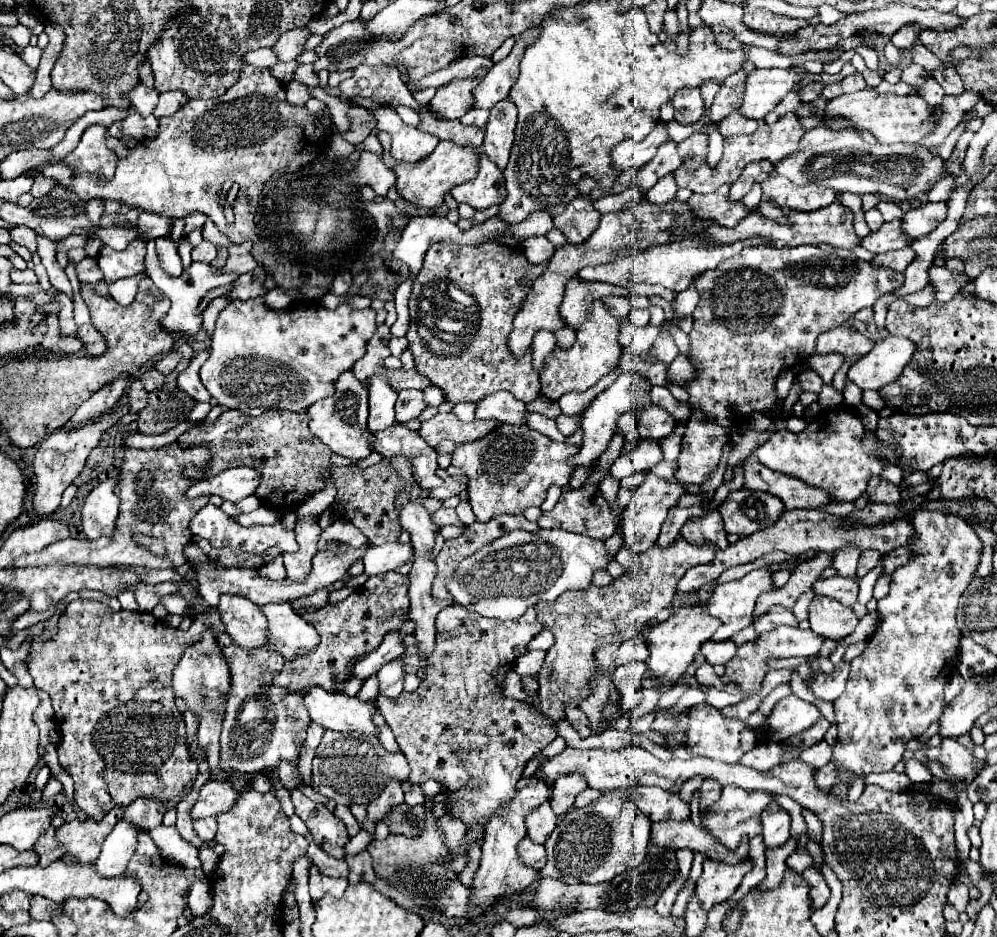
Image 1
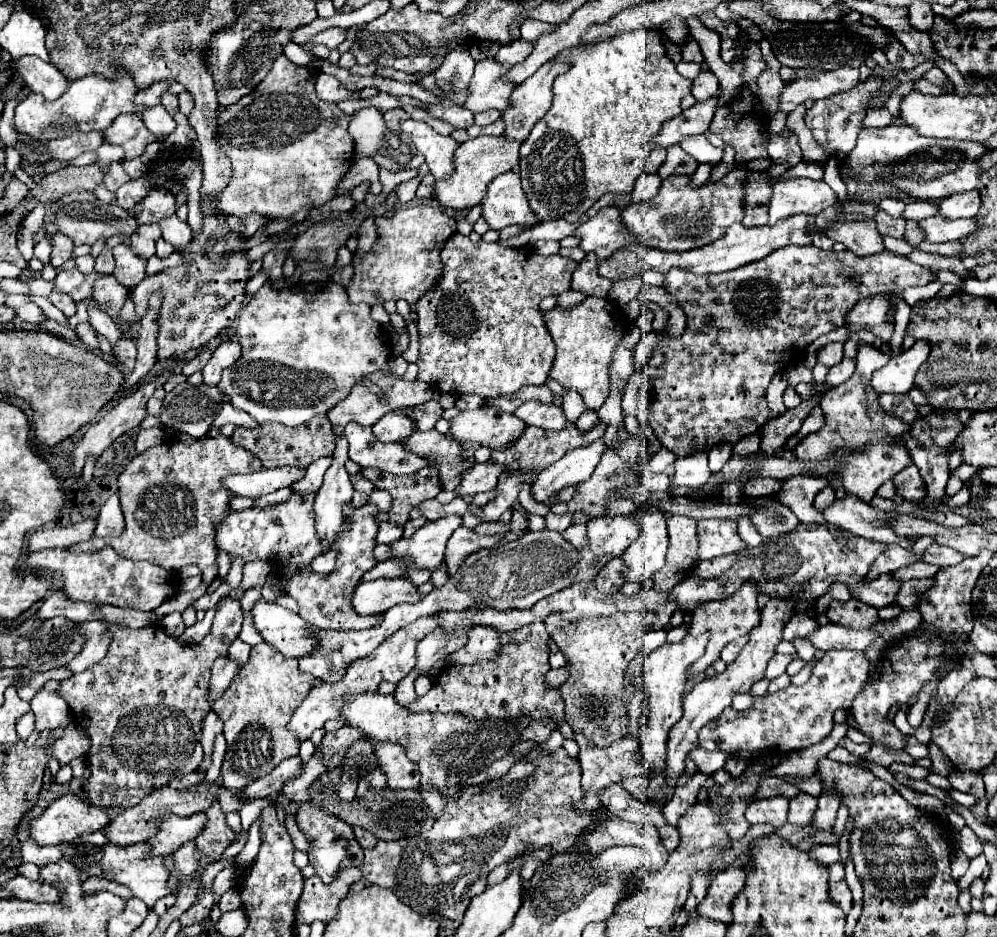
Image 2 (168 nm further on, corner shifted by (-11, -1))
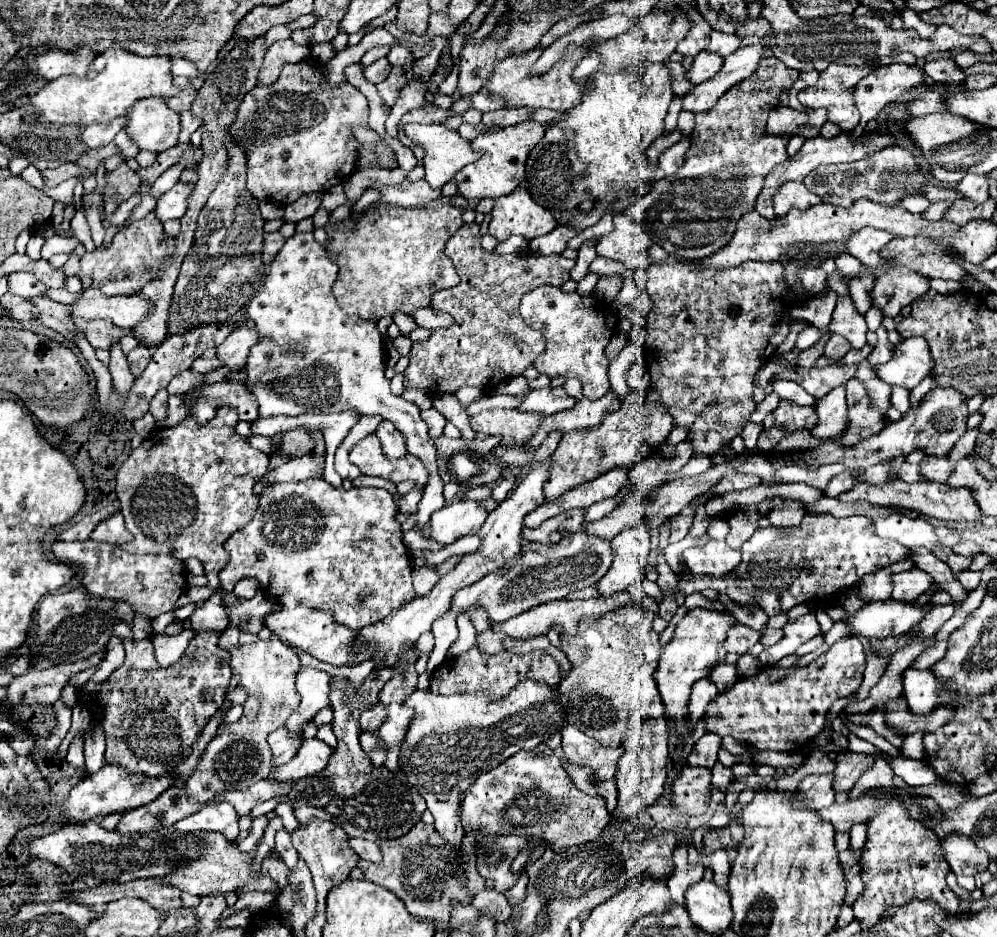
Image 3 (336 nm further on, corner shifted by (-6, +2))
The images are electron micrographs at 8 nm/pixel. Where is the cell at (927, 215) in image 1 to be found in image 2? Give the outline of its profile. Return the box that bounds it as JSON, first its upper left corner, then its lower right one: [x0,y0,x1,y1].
[938,189,980,219]

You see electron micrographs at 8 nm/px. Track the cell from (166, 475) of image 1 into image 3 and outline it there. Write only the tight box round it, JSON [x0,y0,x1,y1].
[117,406,269,588]

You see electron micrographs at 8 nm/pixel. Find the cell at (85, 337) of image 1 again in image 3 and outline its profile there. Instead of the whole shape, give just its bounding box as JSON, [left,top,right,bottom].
[127,346,151,378]

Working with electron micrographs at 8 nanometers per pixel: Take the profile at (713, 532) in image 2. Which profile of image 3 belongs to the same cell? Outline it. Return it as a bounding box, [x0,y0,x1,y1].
[683,550,741,578]

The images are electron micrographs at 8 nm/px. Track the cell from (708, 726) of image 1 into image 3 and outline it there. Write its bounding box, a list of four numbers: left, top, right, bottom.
[703,636,865,752]

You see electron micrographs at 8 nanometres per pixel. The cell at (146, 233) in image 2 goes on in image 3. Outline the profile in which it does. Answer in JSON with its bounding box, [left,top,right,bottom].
[81,212,175,296]

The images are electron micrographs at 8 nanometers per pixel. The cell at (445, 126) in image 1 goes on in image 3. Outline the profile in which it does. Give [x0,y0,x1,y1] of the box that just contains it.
[483,108,533,126]

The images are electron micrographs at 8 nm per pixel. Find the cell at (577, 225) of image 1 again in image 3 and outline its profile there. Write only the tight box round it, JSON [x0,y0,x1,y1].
[597,214,655,270]

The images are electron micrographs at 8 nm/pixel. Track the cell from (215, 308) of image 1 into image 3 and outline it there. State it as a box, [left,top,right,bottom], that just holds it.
[263,231,285,262]

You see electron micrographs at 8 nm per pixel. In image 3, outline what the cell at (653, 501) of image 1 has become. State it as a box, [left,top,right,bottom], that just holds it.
[597,524,649,596]

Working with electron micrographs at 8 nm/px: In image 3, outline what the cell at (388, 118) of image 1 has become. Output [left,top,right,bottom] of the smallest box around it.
[403,124,481,188]

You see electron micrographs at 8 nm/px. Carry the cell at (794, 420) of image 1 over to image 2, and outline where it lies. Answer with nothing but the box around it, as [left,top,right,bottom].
[642,245,934,457]

